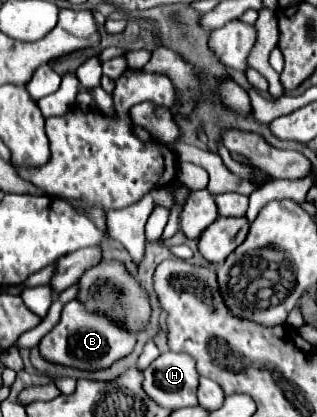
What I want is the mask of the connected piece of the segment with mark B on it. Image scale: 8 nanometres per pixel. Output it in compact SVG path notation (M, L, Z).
M71 300L69 304L65 304L59 324L51 332L47 332L47 336L43 336L39 344L43 358L83 370L107 368L115 360L127 356L133 350L133 346L133 332L127 332L127 328L121 328L113 320L107 320L107 316L99 316L99 312L89 312L87 308L83 308L81 300Z

